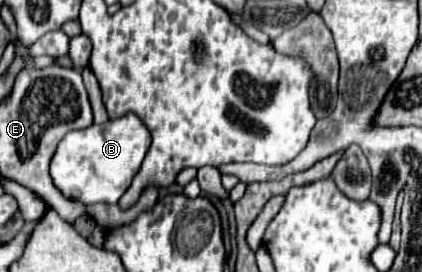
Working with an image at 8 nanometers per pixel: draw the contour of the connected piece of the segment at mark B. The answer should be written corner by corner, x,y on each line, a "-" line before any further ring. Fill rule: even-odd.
132,113
108,121
106,125
90,125
88,129
82,131
70,131
58,145
58,151
52,157
50,163
50,177
54,179
54,187
62,191
68,199
80,201
84,205
94,205
94,203
118,203
118,199
124,195
124,191
130,187
132,177
138,173
142,159
150,147
150,131
144,127
144,123
134,117

